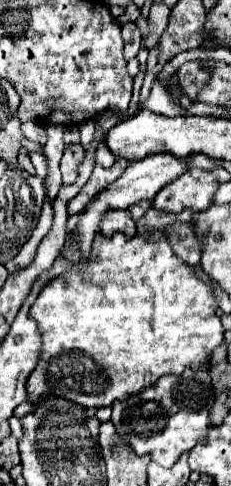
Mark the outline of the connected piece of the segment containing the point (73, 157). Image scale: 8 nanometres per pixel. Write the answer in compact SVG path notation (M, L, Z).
M79 143L65 147L63 159L61 159L63 185L71 185L71 183L75 183L75 179L77 179L77 175L79 175L79 173L77 173L77 169L79 169L79 165L81 165L83 157L85 157L85 149L83 149Z

